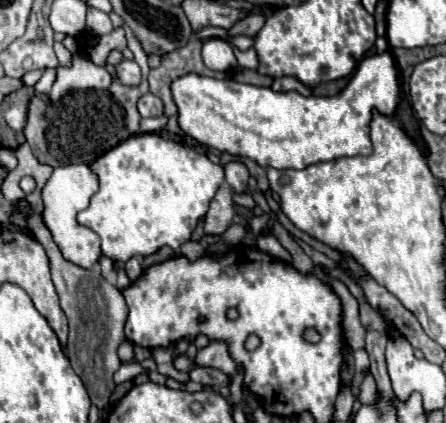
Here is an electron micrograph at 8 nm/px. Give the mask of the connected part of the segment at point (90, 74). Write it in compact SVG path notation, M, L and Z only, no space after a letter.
M76 53L72 67L58 67L58 77L50 91L50 99L56 101L70 89L108 89L112 81L112 75L104 67L98 67L82 53Z

